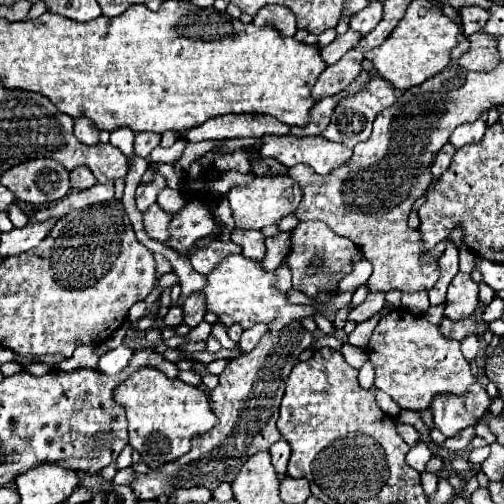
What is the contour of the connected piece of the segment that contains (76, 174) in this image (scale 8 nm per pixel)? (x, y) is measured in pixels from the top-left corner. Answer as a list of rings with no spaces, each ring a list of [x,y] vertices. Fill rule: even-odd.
[[[78,167],[70,173],[70,185],[74,189],[88,189],[92,185],[96,185],[94,175],[88,171],[88,167]]]

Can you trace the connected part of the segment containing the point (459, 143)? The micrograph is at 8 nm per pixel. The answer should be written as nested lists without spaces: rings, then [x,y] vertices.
[[[476,119],[474,123],[466,123],[462,127],[458,127],[452,137],[450,137],[450,143],[460,149],[464,145],[474,145],[478,143],[482,137],[484,137],[484,131],[486,131],[486,121],[482,119]]]

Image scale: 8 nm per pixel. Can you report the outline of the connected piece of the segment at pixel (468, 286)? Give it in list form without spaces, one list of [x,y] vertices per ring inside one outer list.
[[[458,273],[448,287],[444,315],[450,321],[460,321],[470,317],[476,311],[476,307],[478,307],[478,285],[470,279],[468,273]]]

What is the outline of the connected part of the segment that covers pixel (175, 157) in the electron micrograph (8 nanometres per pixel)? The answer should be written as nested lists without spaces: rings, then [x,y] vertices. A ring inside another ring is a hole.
[[[178,138],[171,148],[163,148],[158,146],[153,149],[150,154],[151,162],[161,162],[167,164],[176,163],[183,155],[187,141],[183,138]]]

